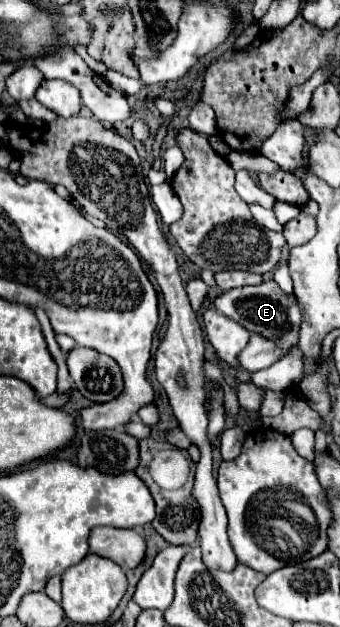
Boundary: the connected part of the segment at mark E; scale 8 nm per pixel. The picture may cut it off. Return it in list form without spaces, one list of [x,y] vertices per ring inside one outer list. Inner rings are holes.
[[[274,279],[254,287],[236,287],[236,289],[222,291],[214,299],[214,307],[222,315],[238,321],[250,333],[258,333],[270,341],[276,341],[278,347],[282,349],[282,357],[288,355],[292,347],[298,347],[298,331],[302,323],[302,311],[298,307],[298,299],[292,293],[290,295],[284,293]]]

